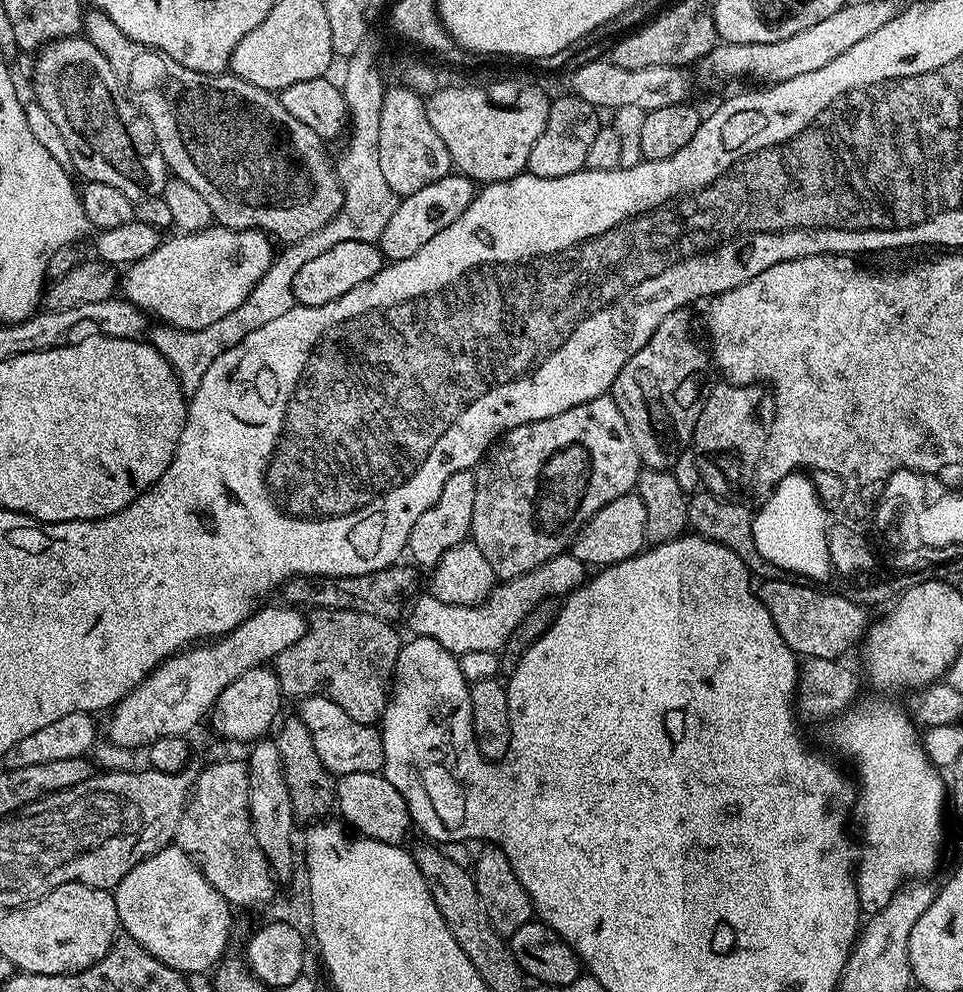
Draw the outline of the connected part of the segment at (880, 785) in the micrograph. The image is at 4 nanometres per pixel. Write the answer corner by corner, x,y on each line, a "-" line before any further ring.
876,704
873,708
860,708
854,713
854,710
845,711
843,715
836,721
837,724
832,728
832,740
840,747
840,752
844,756
849,756
856,763
856,776
858,781
858,791
856,794
856,803
854,805
854,820
860,823
860,832
864,835
864,849
861,850
860,856
858,852
858,867
855,869
856,889
858,890
858,898
860,899
860,911
864,914
880,912
886,906
886,902
890,902
894,898
894,894
899,892
905,884
909,882
919,881
926,878
930,872
934,871
940,864
940,847
944,844
944,800
946,804
946,780
943,780
941,769
937,768
928,758
928,753
921,747
922,740
916,736
917,725
914,723
913,717
908,716
902,709
891,708
890,705

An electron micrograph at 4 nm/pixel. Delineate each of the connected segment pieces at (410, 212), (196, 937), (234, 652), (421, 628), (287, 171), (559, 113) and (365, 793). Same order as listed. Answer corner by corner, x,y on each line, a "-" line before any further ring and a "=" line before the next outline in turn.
449,174
438,178
438,182
430,182
430,186
422,186
422,190
417,190
415,194
403,197
394,210
386,230
382,230
378,241
378,247
384,253
385,261
405,260
410,258
410,254
418,254
438,230
446,230
454,218
462,215
462,210
470,206
470,202
478,191
477,185
463,174
=
179,846
163,848
138,862
114,895
121,929
158,962
181,974
212,970
221,963
232,932
233,909
=
262,606
227,636
219,637
215,642
208,642
203,646
192,646
187,650
181,650
175,656
170,656
157,664
136,689
123,696
120,703
116,705
111,713
112,725
108,728
107,739
123,748
137,750
136,748
144,748
147,744
155,745
158,739
187,737
188,732
194,731
199,726
200,719
204,715
205,719
215,709
217,698
222,694
222,690
226,690
226,686
230,686
230,682
234,682
234,678
246,674
246,670
275,661
276,656
282,654
282,650
294,646
294,642
304,637
309,626
309,621
306,616
303,616
305,613
292,606
282,606
270,608
=
561,554
542,562
542,566
522,574
517,580
497,583
483,604
450,606
446,602
438,602
438,598
430,594
417,595
411,601
412,613
408,612
406,619
415,635
434,638
434,642
438,642
457,658
471,651
499,653
506,638
514,634
514,626
518,626
518,622
522,622
522,618
526,618
526,614
530,614
538,602
542,602
546,596
567,597
569,592
585,583
584,572
586,566
578,562
578,558
571,554
=
103,10
85,11
82,32
91,44
98,46
102,58
106,58
106,62
110,62
110,66
120,77
123,87
131,93
132,103
150,122
162,158
168,164
169,173
175,179
186,182
186,186
194,186
194,190
198,190
198,194
202,194
202,198
206,198
206,203
212,211
213,221
219,227
237,228
237,230
256,228
260,232
267,232
273,241
279,242
281,240
281,245
287,246
296,244
302,238
322,230
322,226
326,226
326,222
330,222
338,214
338,210
344,205
344,192
340,188
340,180
336,177
333,161
331,159
328,161
328,156
324,153
325,141
321,140
318,134
314,134
314,130
310,130
310,126
305,126
302,122
298,122
298,118
290,115
286,106
282,106
279,95
270,93
264,88
254,86
231,74
209,74
190,70
181,64
173,64
164,53
158,52
154,48
148,48
145,44
134,42
126,34
122,34
122,30
118,30
118,26
114,26
114,22
110,22
110,18
=
574,94
560,96
548,106
546,130
542,130
542,138
534,142
534,150
530,150
527,175
538,178
566,178
575,172
583,172
586,168
586,154
590,154
590,146
602,126
601,113
590,102
578,98
=
380,772
346,774
339,777
334,784
334,804
338,812
340,808
339,819
353,833
371,840
400,846
405,843
408,828
413,827
406,798
402,798
402,794
398,794
398,790
394,790
394,786
390,786
388,779

